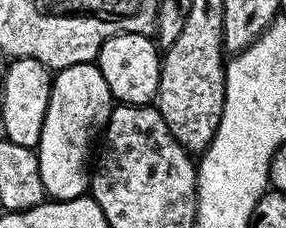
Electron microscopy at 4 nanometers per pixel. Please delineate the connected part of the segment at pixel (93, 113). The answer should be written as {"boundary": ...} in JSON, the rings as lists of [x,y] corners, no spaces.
{"boundary":[[[94,63],[65,67],[53,76],[48,113],[44,117],[44,129],[36,148],[40,181],[44,181],[44,189],[51,200],[80,199],[87,194],[90,185],[88,164],[92,159],[90,146],[93,143],[95,146],[111,110],[108,81],[104,81],[100,69]]]}

